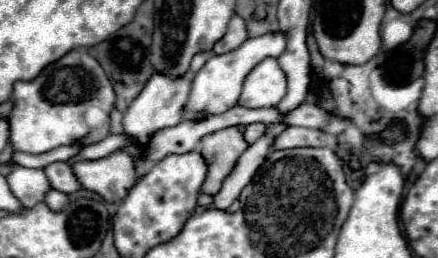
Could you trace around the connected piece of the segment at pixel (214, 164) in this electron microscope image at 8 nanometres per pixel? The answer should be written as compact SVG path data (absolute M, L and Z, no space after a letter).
M236 126L224 128L220 132L212 132L202 138L200 154L204 156L204 160L208 164L208 176L202 184L204 194L214 196L220 190L222 180L230 174L238 156L246 148L248 148L248 144Z

